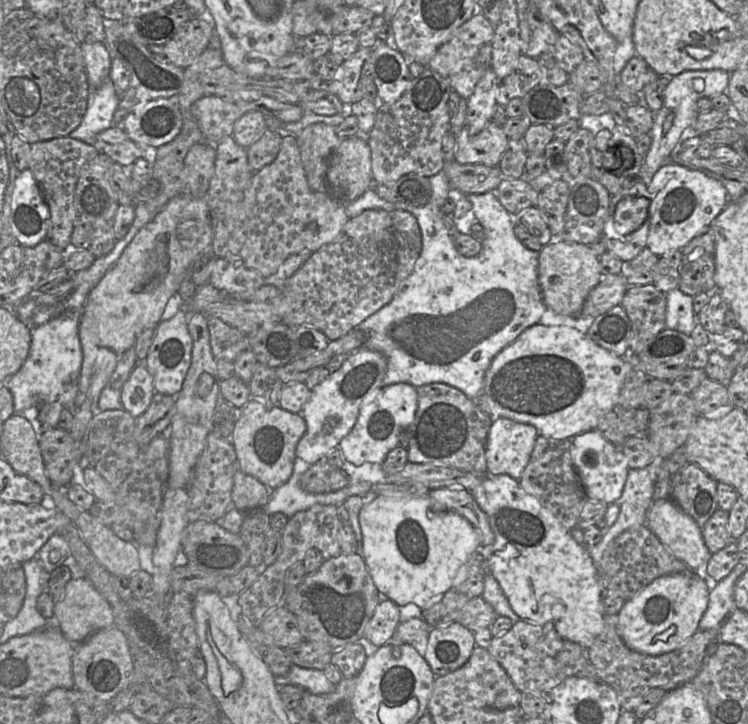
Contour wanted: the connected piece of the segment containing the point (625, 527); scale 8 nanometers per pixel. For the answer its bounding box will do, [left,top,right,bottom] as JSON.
[588,468,655,591]

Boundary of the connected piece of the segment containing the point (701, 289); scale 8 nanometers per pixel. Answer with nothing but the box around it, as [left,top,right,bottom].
[678,228,715,296]

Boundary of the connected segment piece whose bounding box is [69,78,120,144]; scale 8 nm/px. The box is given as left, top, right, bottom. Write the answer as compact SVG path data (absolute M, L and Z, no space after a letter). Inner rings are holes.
M108 78L88 96L87 109L82 122L70 133L72 138L92 144L93 138L113 125L113 117L120 98L113 82Z

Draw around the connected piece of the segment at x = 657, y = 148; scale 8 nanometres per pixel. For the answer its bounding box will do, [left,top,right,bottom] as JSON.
[640,69,730,187]

